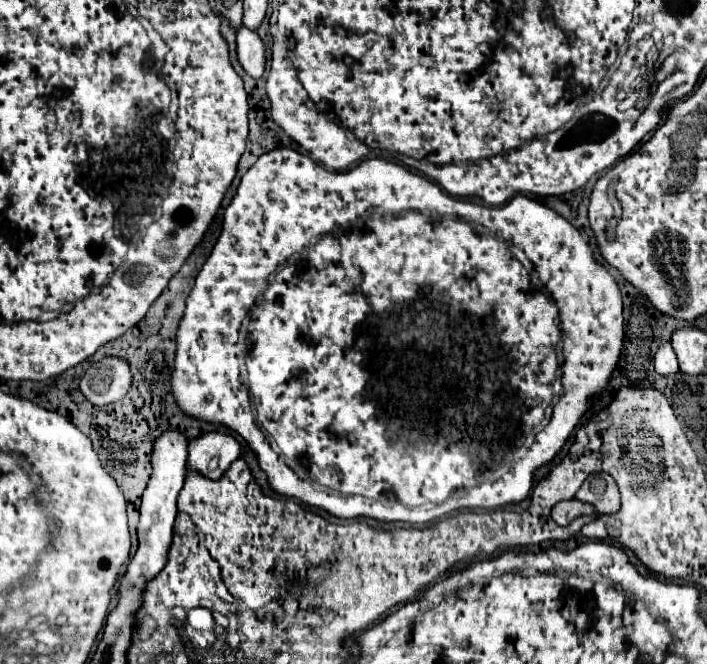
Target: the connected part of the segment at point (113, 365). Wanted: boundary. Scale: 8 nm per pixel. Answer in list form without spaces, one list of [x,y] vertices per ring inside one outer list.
[[[105,357],[99,363],[93,363],[81,383],[81,393],[93,405],[109,405],[127,395],[131,387],[131,369],[125,361],[117,357]]]

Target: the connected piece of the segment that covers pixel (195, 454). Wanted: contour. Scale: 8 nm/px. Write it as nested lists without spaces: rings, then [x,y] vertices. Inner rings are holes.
[[[205,433],[189,443],[187,473],[195,471],[207,479],[221,479],[223,471],[239,457],[239,443],[229,433]]]

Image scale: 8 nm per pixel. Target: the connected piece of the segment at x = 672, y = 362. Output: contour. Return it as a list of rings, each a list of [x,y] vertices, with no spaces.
[[[669,343],[659,347],[659,351],[655,355],[655,371],[659,375],[663,375],[663,377],[673,377],[679,371],[675,351],[673,351],[673,347]]]

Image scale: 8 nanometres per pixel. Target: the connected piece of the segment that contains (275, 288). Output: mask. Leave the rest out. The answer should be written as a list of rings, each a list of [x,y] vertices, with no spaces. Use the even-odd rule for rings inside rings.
[[[281,147],[281,149],[273,149],[273,151],[269,151],[269,153],[263,153],[263,155],[255,161],[255,165],[243,175],[243,179],[241,179],[241,183],[239,183],[239,187],[237,187],[237,195],[235,195],[233,201],[229,203],[229,207],[225,209],[221,235],[219,235],[217,243],[213,245],[213,251],[211,251],[209,259],[205,261],[203,269],[199,271],[199,275],[197,275],[197,279],[195,279],[195,285],[193,285],[193,289],[191,289],[189,295],[187,295],[185,305],[187,305],[187,309],[185,309],[185,315],[183,315],[183,319],[181,319],[181,323],[179,323],[179,329],[177,329],[177,351],[175,351],[173,371],[171,371],[171,393],[173,393],[173,397],[175,397],[177,407],[179,407],[187,417],[191,417],[191,419],[205,421],[205,423],[213,423],[213,425],[221,425],[221,427],[225,427],[225,429],[229,429],[229,431],[241,435],[241,437],[245,439],[245,443],[249,445],[249,449],[257,455],[259,467],[263,467],[263,471],[267,473],[269,485],[271,485],[271,489],[273,489],[275,493],[285,495],[285,497],[295,497],[295,499],[299,499],[303,505],[323,509],[323,511],[331,513],[331,515],[337,517],[337,519],[369,517],[369,519],[375,519],[375,521],[381,521],[381,523],[401,521],[401,523],[409,523],[409,525],[423,525],[423,523],[435,521],[435,519],[439,519],[439,517],[443,517],[443,515],[449,515],[449,513],[453,513],[453,511],[459,511],[459,509],[471,509],[471,511],[473,511],[473,509],[487,509],[487,511],[491,511],[491,509],[499,509],[499,507],[503,507],[503,505],[521,503],[523,499],[527,499],[527,495],[529,495],[529,491],[531,491],[533,473],[535,473],[541,465],[547,465],[547,463],[561,451],[561,447],[567,443],[571,431],[575,429],[577,421],[589,411],[591,401],[593,401],[593,399],[599,399],[599,397],[607,391],[607,385],[609,385],[609,381],[611,381],[611,375],[613,375],[613,371],[615,371],[617,365],[619,365],[621,347],[623,347],[623,303],[621,303],[621,291],[619,291],[619,287],[617,287],[613,275],[611,275],[603,265],[599,265],[599,263],[593,259],[591,247],[589,247],[587,241],[581,237],[581,233],[577,231],[577,228],[561,217],[559,213],[555,213],[553,209],[549,209],[549,207],[542,202],[536,199],[529,199],[527,195],[519,195],[519,193],[517,193],[517,195],[511,197],[511,201],[507,201],[507,203],[503,203],[503,205],[499,205],[499,207],[475,205],[475,203],[471,203],[471,201],[463,201],[463,199],[455,199],[455,197],[447,195],[437,183],[427,181],[427,179],[421,177],[421,175],[409,173],[407,169],[399,167],[397,163],[391,163],[391,161],[385,161],[385,159],[363,159],[357,167],[353,167],[353,169],[349,169],[349,171],[327,171],[325,167],[321,167],[319,163],[315,163],[313,159],[309,159],[307,155],[301,155],[301,153],[297,153],[297,151],[293,151],[293,149],[287,149],[287,147]],[[365,213],[377,213],[377,215],[363,217]],[[247,311],[249,311],[249,321],[251,321],[251,325],[249,325],[249,339],[248,337],[242,338],[240,335],[243,315],[247,315]],[[559,317],[561,317],[561,325],[563,325],[563,357],[565,357],[565,361],[563,361],[563,377],[561,377],[561,383],[563,383],[561,401],[553,407],[549,425],[547,425],[543,431],[539,431],[539,433],[535,435],[535,443],[533,443],[533,447],[529,449],[529,453],[527,453],[525,457],[521,457],[518,461],[513,461],[511,455],[511,451],[513,451],[513,435],[515,435],[517,431],[521,431],[521,433],[533,433],[533,429],[535,429],[537,425],[543,423],[545,409],[547,409],[547,405],[551,403],[551,397],[553,397],[555,371],[557,371],[557,367],[559,367],[557,353],[555,353],[555,347],[557,347],[557,343],[559,343],[559,339],[561,339]],[[238,344],[247,345],[243,348],[247,349],[247,351],[245,351],[245,369],[247,369],[247,377],[249,377],[247,387],[249,387],[249,393],[251,393],[251,397],[253,397],[253,411],[255,411],[257,423],[261,425],[261,429],[265,431],[265,435],[267,435],[269,439],[273,439],[273,443],[279,447],[283,459],[279,459],[279,455],[273,451],[271,443],[267,443],[267,439],[263,439],[263,431],[259,431],[259,427],[255,427],[255,419],[251,419],[253,413],[251,413],[251,401],[247,399],[247,389],[245,389],[245,387],[241,385],[241,381],[237,379]],[[391,383],[395,383],[395,385],[399,385],[399,387],[397,387],[397,389],[395,389],[395,387],[391,389],[391,387],[389,387]],[[299,477],[311,481],[313,485],[321,485],[321,487],[325,487],[325,489],[331,491],[331,493],[339,493],[339,495],[327,495],[327,491],[317,491],[317,487],[311,487],[311,483],[299,483]]]

